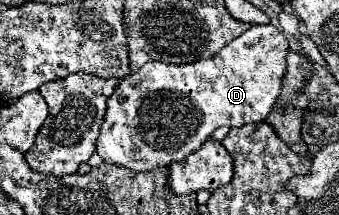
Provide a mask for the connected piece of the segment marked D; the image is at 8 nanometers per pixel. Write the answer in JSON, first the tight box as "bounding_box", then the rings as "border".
{"bounding_box":[96,24,288,172],"border":[[[266,24],[250,26],[242,36],[234,38],[208,60],[198,60],[184,66],[164,62],[144,64],[138,72],[128,74],[116,92],[108,98],[108,110],[96,140],[96,152],[108,164],[146,172],[184,160],[188,154],[198,150],[202,142],[210,138],[210,134],[220,126],[234,128],[250,122],[262,122],[280,96],[280,88],[286,76],[286,56],[288,40],[284,32],[272,24]]]}

